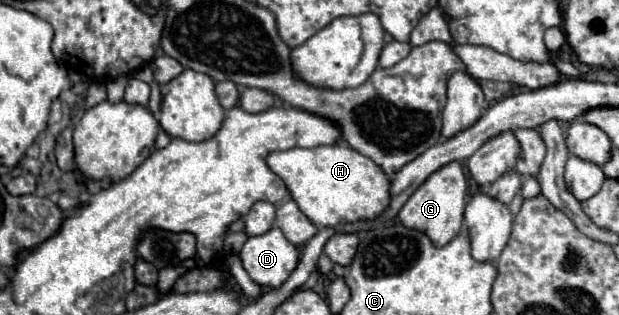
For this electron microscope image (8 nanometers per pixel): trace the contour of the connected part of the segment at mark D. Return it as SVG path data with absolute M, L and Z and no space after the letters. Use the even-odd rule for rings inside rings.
M272 227L268 233L248 237L240 251L240 259L248 275L268 289L278 289L298 265L298 249Z

